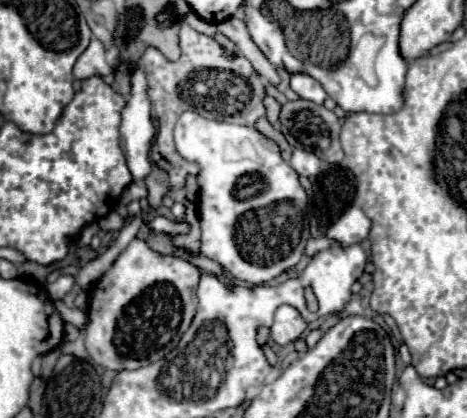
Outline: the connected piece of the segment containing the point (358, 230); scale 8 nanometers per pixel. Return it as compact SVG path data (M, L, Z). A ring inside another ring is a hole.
M352 205L328 231L326 235L342 245L354 245L362 243L370 235L370 225L372 221L362 213L358 205Z

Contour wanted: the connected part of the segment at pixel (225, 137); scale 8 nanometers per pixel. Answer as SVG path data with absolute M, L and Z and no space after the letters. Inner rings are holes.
M186 111L180 115L174 127L176 149L184 159L192 159L200 165L198 175L198 217L200 217L200 255L210 257L220 263L228 273L236 279L246 281L250 285L262 285L286 269L294 267L302 255L308 233L306 219L306 191L298 181L298 173L280 157L278 145L270 141L266 135L258 133L254 127L220 123L200 117L196 111Z

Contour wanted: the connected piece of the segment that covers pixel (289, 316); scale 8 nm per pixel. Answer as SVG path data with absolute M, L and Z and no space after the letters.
M282 305L276 315L274 315L274 325L270 327L272 339L286 347L290 343L294 343L306 329L306 321L300 317L300 313L294 307Z

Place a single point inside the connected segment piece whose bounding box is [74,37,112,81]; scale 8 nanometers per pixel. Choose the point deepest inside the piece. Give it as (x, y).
(93, 61)

